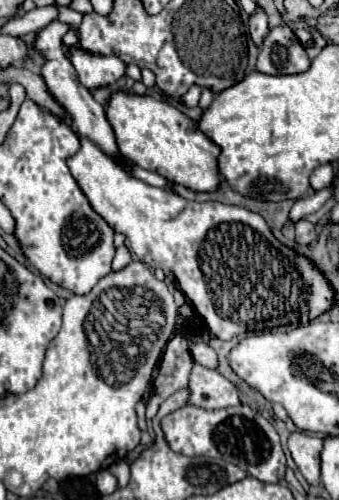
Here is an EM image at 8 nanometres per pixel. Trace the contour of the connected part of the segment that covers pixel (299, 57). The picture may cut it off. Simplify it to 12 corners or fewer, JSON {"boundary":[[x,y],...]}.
{"boundary":[[287,26],[263,40],[257,70],[299,74],[311,60]]}

